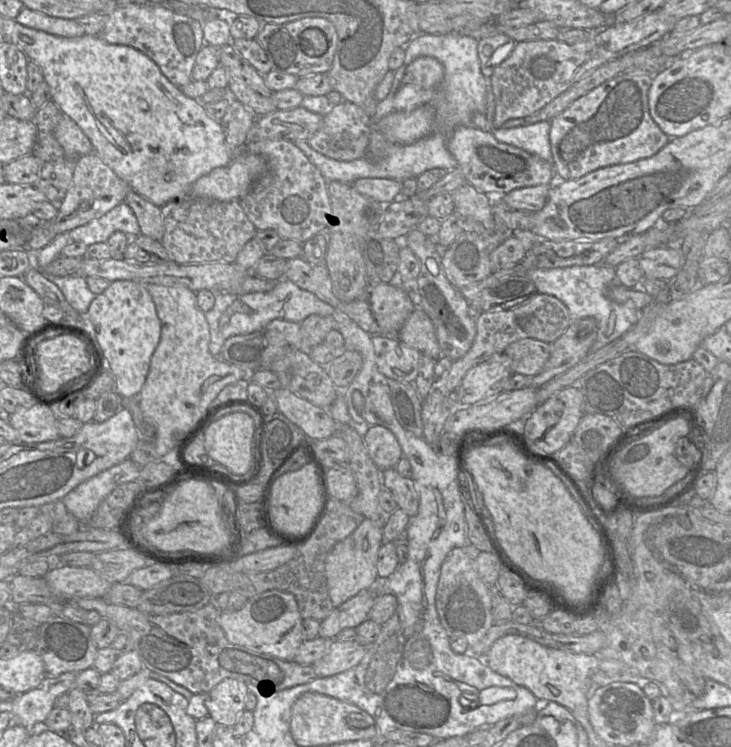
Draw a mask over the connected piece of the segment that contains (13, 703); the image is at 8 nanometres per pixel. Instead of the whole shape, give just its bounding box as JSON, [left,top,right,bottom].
[2,672,77,729]

